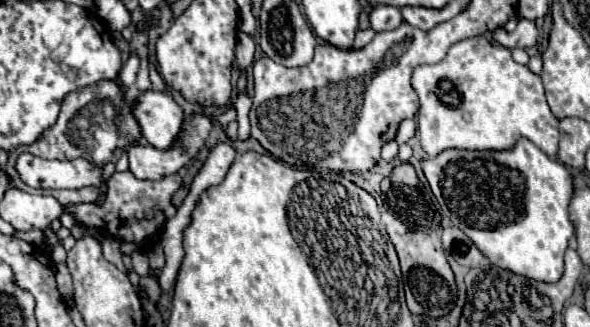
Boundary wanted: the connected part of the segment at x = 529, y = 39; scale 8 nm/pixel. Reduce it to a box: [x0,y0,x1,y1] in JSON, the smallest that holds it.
[494,18,538,50]

